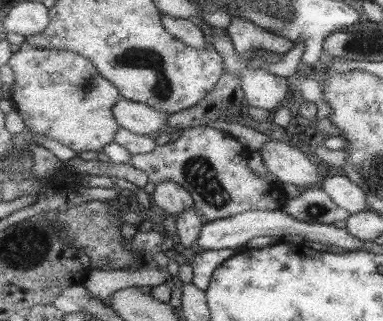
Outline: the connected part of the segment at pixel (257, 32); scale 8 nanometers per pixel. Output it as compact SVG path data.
M235 16L230 17L226 34L230 38L232 48L239 55L251 48L266 49L282 55L298 43L296 39L286 39L286 37L269 32L249 20Z

